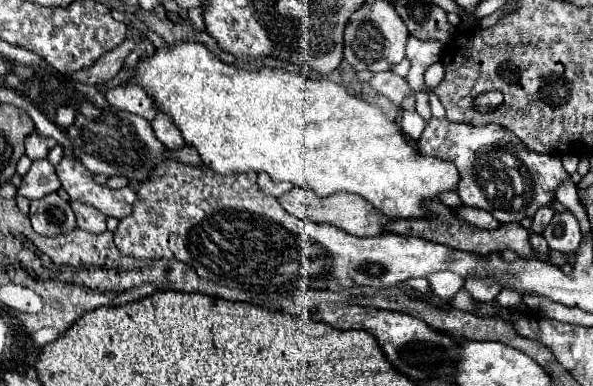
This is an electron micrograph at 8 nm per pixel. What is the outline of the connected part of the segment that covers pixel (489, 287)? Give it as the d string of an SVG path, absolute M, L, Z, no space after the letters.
M468 279L464 281L462 289L480 303L494 301L494 297L500 293L500 287L496 287L496 283L484 283L484 279Z

